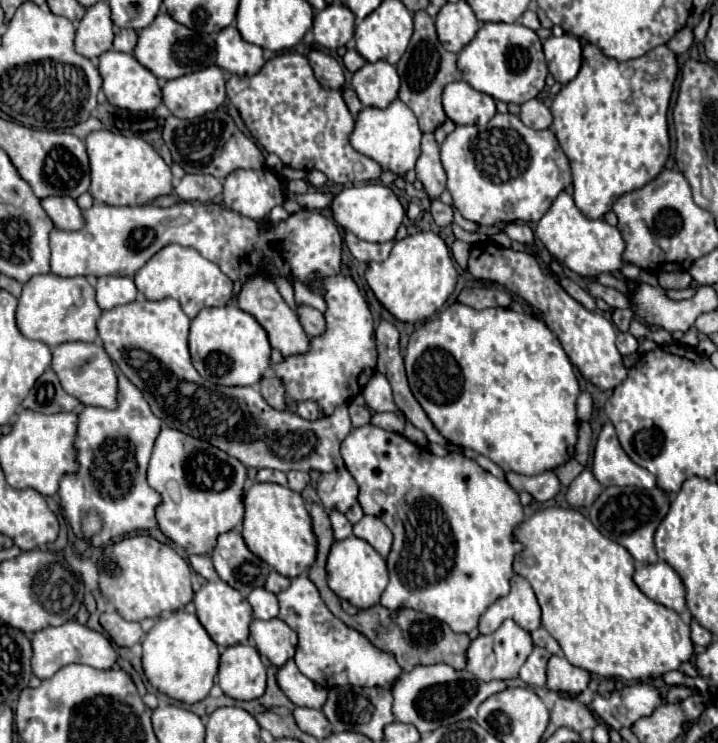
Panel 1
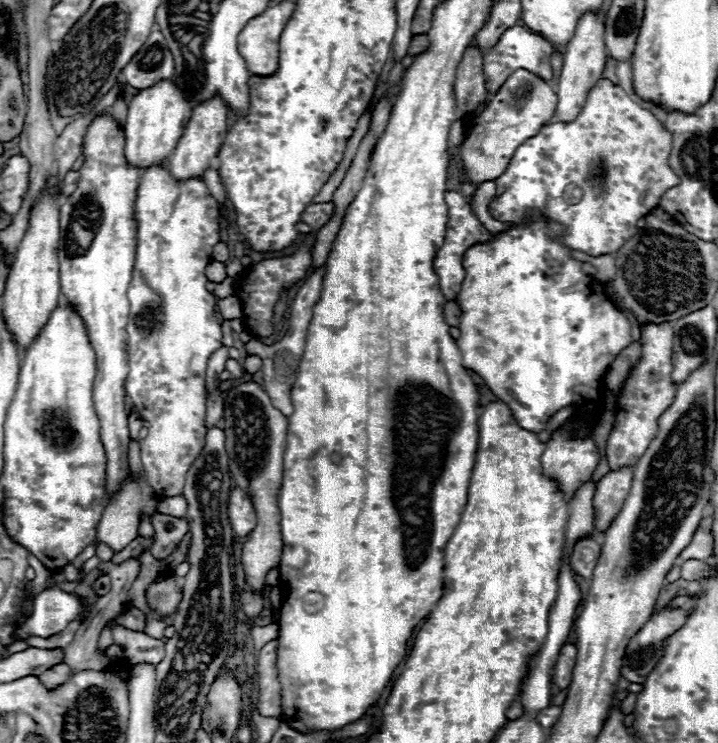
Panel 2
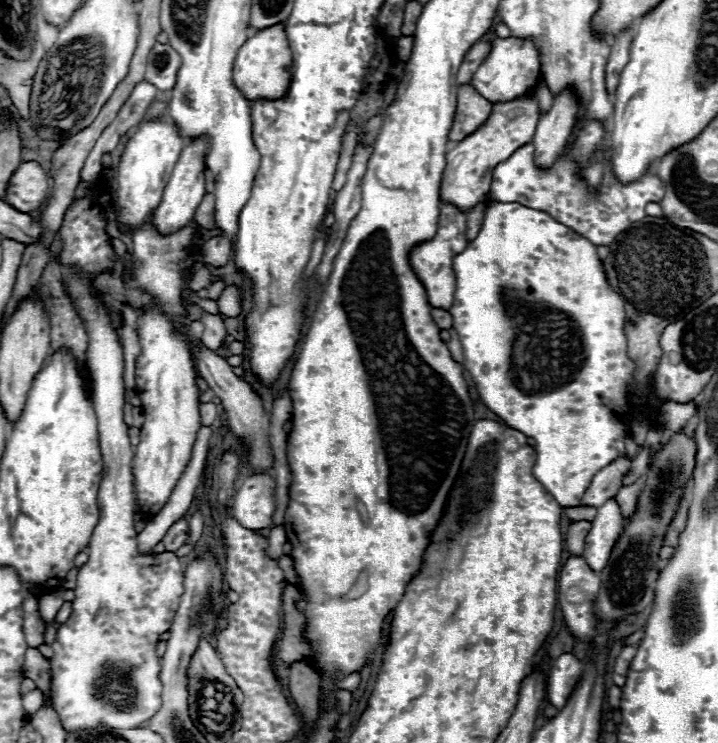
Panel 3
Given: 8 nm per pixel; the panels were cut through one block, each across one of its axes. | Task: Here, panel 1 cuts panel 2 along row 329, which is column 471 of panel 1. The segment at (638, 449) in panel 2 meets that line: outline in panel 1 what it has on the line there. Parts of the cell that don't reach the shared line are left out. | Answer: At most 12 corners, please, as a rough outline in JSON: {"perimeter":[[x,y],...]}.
{"perimeter":[[514,620],[468,648],[482,682],[518,678],[534,644]]}

